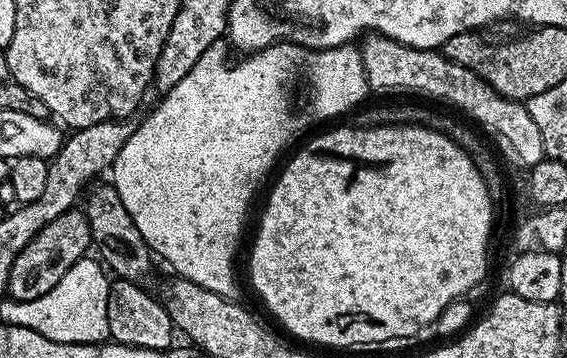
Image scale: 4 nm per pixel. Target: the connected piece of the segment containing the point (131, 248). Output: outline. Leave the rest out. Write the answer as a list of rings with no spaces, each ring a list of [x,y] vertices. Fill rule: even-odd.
[[[110,182],[98,184],[96,183],[85,196],[85,204],[87,200],[85,215],[89,222],[94,251],[99,251],[98,259],[112,273],[115,271],[114,275],[118,279],[128,280],[134,284],[146,281],[146,276],[151,272],[152,250],[145,242],[145,238],[141,238],[141,230],[137,230],[137,222],[129,218],[129,210],[125,210],[121,202],[121,194],[117,194],[115,185]]]

